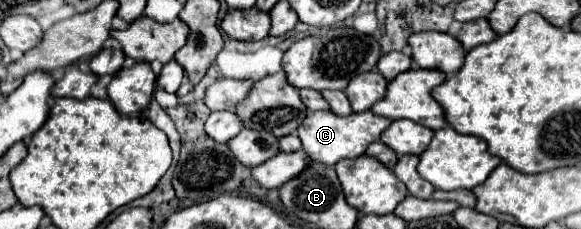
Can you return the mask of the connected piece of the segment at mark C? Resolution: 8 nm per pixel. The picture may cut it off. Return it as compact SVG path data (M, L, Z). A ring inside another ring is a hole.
M320 110L310 112L304 122L298 128L298 138L302 140L304 152L320 164L332 166L342 158L356 158L366 152L366 148L380 138L380 134L390 126L390 120L376 116L374 112L362 112L362 114L350 114L346 118L336 116L332 110Z

